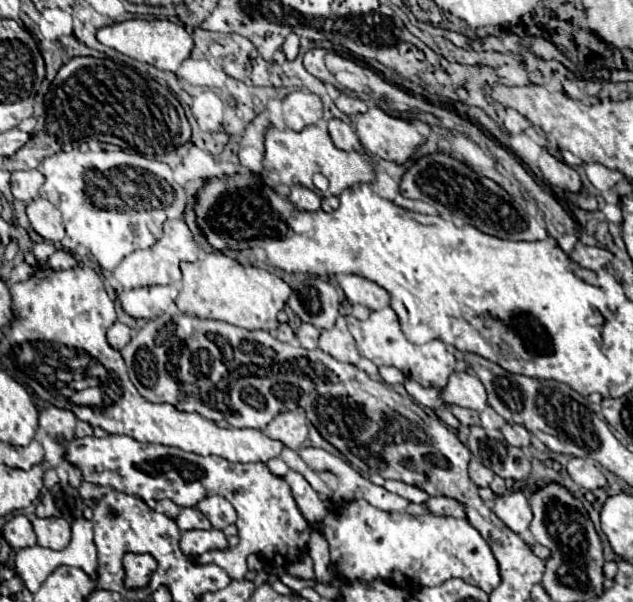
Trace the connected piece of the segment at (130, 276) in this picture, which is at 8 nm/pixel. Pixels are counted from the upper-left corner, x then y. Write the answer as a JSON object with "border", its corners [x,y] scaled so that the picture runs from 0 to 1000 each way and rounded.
{"border":[[[275,364],[275,367],[262,367],[259,370],[259,390],[234,414],[218,414],[205,424],[199,424],[190,440],[180,450],[171,447],[160,447],[164,458],[164,477],[169,488],[177,497],[182,507],[186,533],[202,540],[209,550],[209,560],[240,530],[215,530],[209,523],[202,523],[193,513],[193,503],[186,497],[186,487],[193,483],[205,483],[204,480],[215,480],[215,477],[269,477],[272,490],[275,490],[275,507],[278,507],[278,493],[288,480],[288,453],[284,453],[284,437],[288,434],[310,434],[313,430],[313,407],[306,404],[300,380],[294,377],[294,370],[288,364]]]}

